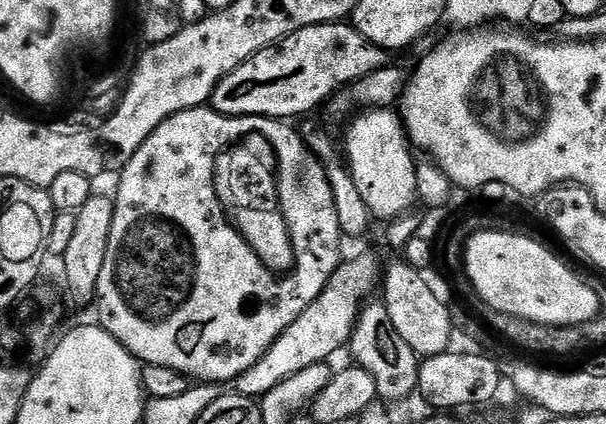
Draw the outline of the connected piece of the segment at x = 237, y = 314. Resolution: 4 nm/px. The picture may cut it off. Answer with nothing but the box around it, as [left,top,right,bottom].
[96,106,344,385]

